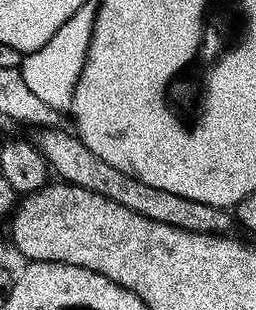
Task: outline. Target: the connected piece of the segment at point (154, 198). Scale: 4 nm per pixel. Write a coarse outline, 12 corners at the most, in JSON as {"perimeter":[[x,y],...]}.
{"perimeter":[[61,127],[38,148],[61,182],[154,223],[224,235],[234,217],[110,167]]}

